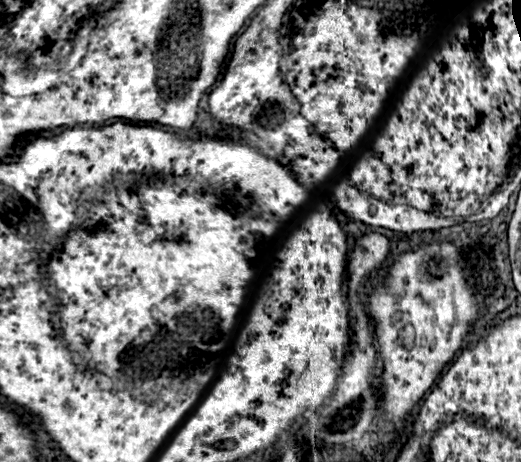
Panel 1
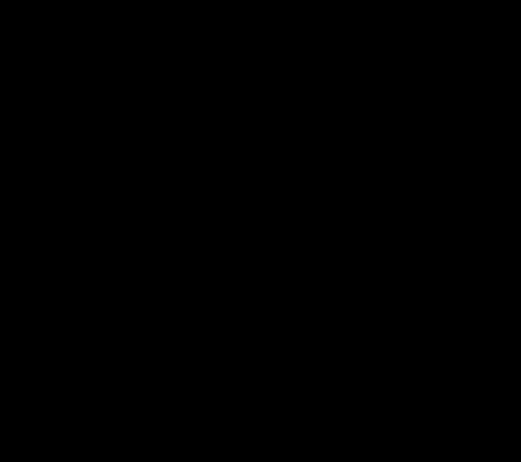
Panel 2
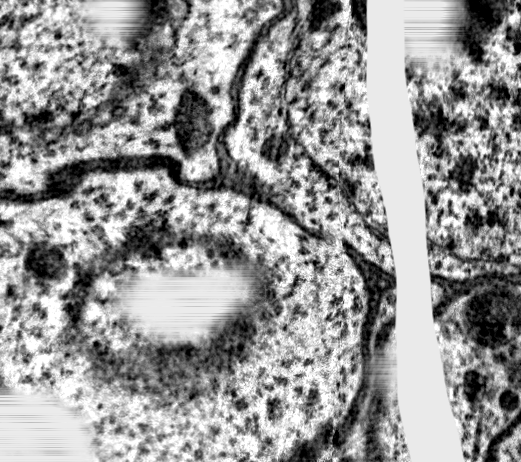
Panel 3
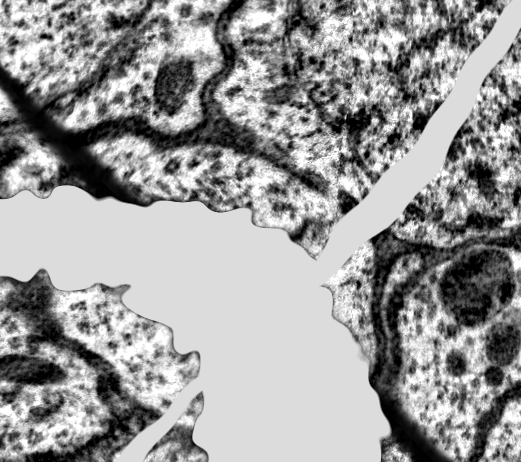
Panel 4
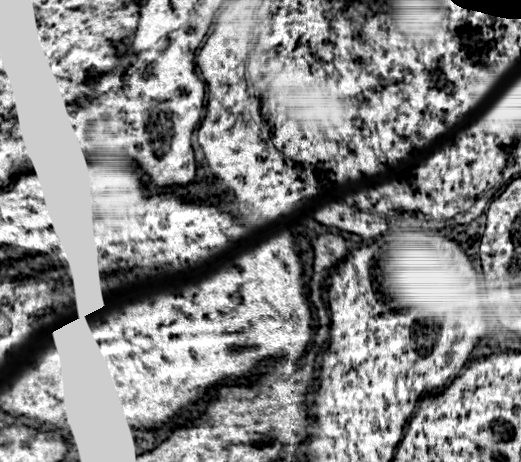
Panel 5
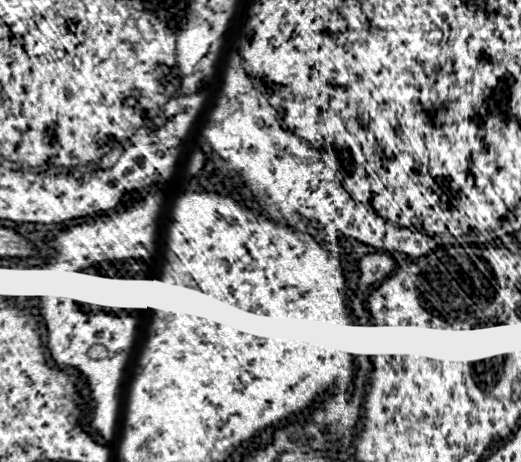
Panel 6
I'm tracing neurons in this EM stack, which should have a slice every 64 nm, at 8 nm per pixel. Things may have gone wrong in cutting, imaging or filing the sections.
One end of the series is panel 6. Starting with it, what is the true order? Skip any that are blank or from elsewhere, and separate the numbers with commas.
6, 5, 4, 3, 1

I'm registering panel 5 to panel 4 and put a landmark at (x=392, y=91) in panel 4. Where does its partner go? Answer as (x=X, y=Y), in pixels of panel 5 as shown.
(x=351, y=134)

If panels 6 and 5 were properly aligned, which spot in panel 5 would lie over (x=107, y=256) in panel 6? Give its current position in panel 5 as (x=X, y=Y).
(x=8, y=242)

